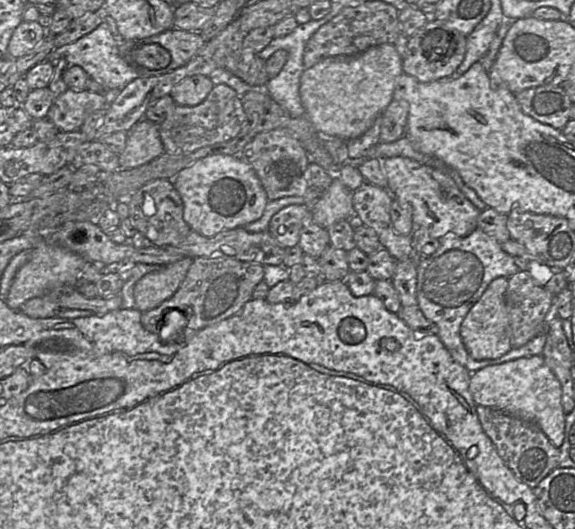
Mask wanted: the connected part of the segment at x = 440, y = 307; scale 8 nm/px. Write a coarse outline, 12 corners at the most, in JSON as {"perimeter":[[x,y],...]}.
{"perimeter":[[478,228],[416,266],[417,306],[474,373],[461,324],[492,280],[521,270]]}

